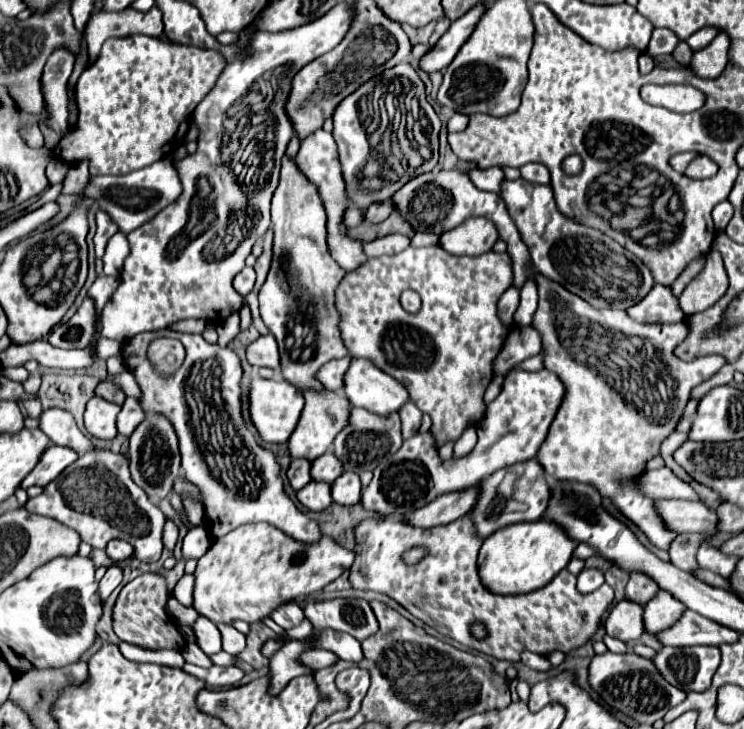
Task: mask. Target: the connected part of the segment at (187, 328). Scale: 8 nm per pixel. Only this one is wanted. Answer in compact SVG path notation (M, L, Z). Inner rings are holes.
M184 319L184 321L178 321L174 325L170 325L170 329L174 331L182 331L182 333L202 333L206 329L206 321L204 319Z

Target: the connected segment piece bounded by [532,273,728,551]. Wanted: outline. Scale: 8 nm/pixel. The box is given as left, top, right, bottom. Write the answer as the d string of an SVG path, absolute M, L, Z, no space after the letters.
M538 273L538 311L534 315L532 327L542 335L542 347L546 351L544 365L548 371L554 371L562 377L566 385L566 397L562 407L558 409L556 419L550 425L550 433L538 451L538 461L546 469L548 475L558 481L576 481L594 485L600 497L608 497L612 505L628 517L640 531L658 547L668 551L674 541L674 531L670 531L660 513L654 507L654 501L644 497L638 489L638 477L646 471L646 463L660 455L662 441L676 429L680 415L690 401L690 391L718 373L728 361L722 355L706 355L694 361L682 361L674 355L676 345L688 337L690 327L680 323L664 323L664 325L644 325L626 315L626 311L618 309L594 309L580 297L566 291L562 285L548 281Z

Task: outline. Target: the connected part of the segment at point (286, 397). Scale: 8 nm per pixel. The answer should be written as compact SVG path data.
M254 379L250 389L250 415L260 431L262 439L268 443L286 443L296 429L300 413L304 409L304 395L298 387L284 379Z

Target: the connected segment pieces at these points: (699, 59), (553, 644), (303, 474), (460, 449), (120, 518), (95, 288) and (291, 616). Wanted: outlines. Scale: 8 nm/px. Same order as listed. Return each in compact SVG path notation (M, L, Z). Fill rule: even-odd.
M728 35L716 37L708 47L696 51L692 55L690 67L698 71L700 77L718 77L728 63Z
M404 517L366 519L358 523L358 529L354 529L354 539L356 555L354 565L350 567L350 583L354 589L384 593L402 603L412 615L420 609L424 621L426 615L430 615L432 621L442 625L446 635L454 641L512 663L520 661L520 653L524 649L548 655L556 649L570 653L572 649L582 647L596 633L602 613L614 599L614 591L606 583L594 593L580 595L576 591L574 575L566 569L562 569L546 589L536 589L522 597L502 597L486 591L476 567L482 537L474 533L470 517L430 529L418 529L406 523ZM416 545L426 547L428 553L416 567L408 567L402 563L400 555ZM474 621L486 625L486 639L476 639L470 633L470 625L474 625Z
M292 459L290 463L290 469L288 469L288 479L290 479L290 485L298 491L302 489L312 477L310 477L310 461L308 459Z
M466 429L464 435L454 443L454 459L466 457L476 445L476 429Z
M94 449L94 453L86 453L78 457L66 471L62 471L50 485L44 487L44 491L38 497L28 499L26 509L30 513L38 513L44 517L52 517L60 521L66 527L72 527L80 533L82 541L88 543L94 549L106 549L106 543L110 539L122 539L128 541L134 547L134 555L140 561L152 563L160 559L160 553L164 549L162 545L162 527L164 527L164 513L148 499L148 495L132 481L128 471L128 459L124 455L116 455L108 449Z
M100 275L94 285L88 289L88 297L94 301L94 307L96 307L96 313L98 313L98 319L100 319L100 311L104 309L106 301L112 297L114 289L118 289L118 279L114 277L106 277L106 275Z
M296 601L280 605L272 615L270 615L282 629L292 629L304 621L304 611Z

